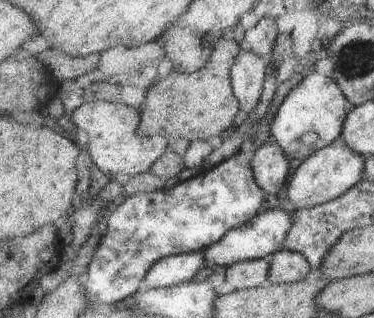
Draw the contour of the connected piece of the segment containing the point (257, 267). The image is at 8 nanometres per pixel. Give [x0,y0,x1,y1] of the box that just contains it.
[225,258,270,291]

